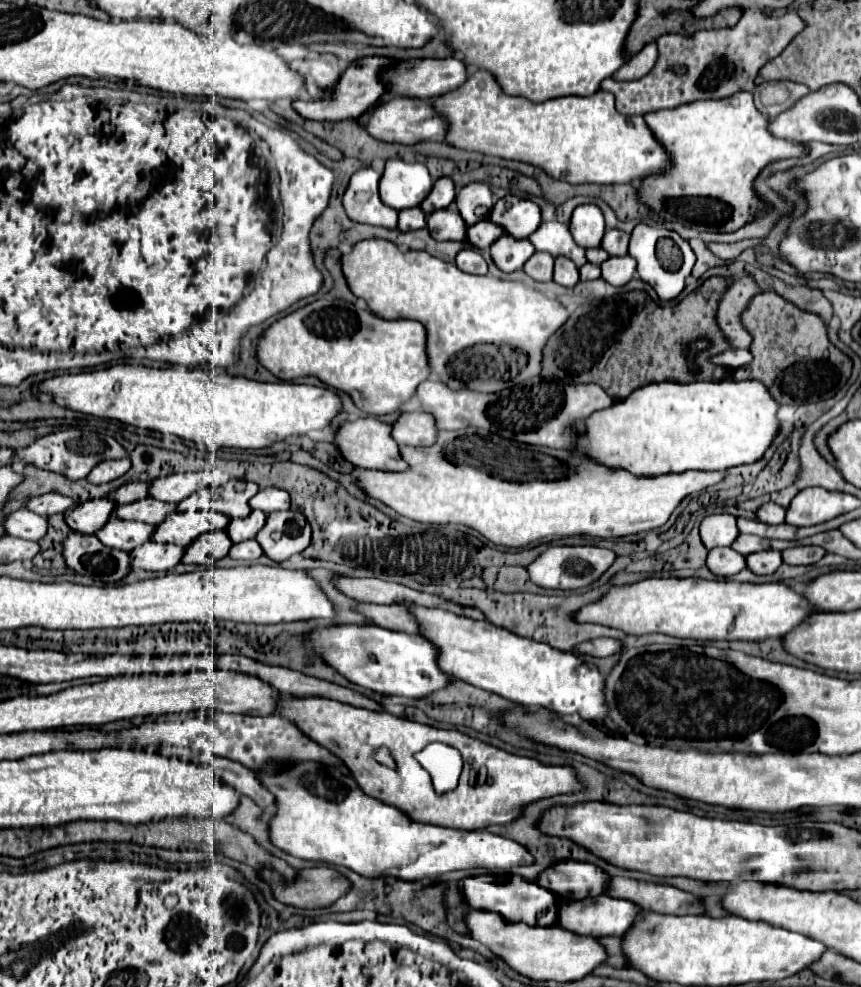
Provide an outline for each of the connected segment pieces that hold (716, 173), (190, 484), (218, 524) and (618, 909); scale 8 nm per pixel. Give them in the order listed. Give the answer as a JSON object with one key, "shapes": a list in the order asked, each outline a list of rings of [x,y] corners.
{"shapes":[[[[736,92],[724,100],[694,100],[682,104],[680,108],[648,112],[644,114],[644,122],[672,156],[672,168],[668,168],[664,176],[648,176],[648,180],[638,180],[638,200],[654,214],[670,216],[676,222],[682,220],[684,226],[698,232],[736,232],[742,228],[752,220],[756,210],[764,210],[764,204],[752,192],[752,180],[758,176],[758,172],[772,160],[794,158],[808,152],[806,146],[776,138],[766,130],[768,118],[756,110],[750,92]]],[[[184,472],[176,476],[164,476],[160,480],[152,480],[148,488],[148,496],[156,498],[160,502],[178,504],[192,492],[204,486],[212,486],[214,476],[212,472]]],[[[194,510],[194,512],[172,512],[168,520],[156,526],[152,540],[160,544],[178,544],[186,548],[200,534],[228,526],[228,516],[216,510]]],[[[596,896],[588,900],[570,900],[564,902],[564,908],[560,908],[560,928],[568,928],[570,932],[576,932],[580,936],[622,936],[634,922],[640,908],[628,900],[616,900],[610,896]]]]}

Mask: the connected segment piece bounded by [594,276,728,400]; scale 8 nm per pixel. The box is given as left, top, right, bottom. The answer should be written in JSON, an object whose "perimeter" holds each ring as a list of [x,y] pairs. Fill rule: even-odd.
{"perimeter":[[[708,278],[698,290],[688,294],[682,302],[678,302],[672,308],[660,308],[660,312],[650,320],[640,320],[630,326],[630,330],[624,332],[622,340],[618,342],[616,352],[608,358],[604,370],[608,368],[610,360],[614,364],[614,372],[600,372],[596,374],[594,382],[608,392],[614,400],[624,400],[630,392],[634,392],[640,386],[646,386],[648,380],[652,382],[692,382],[692,380],[708,380],[718,382],[728,376],[728,370],[722,366],[714,366],[708,362],[710,356],[720,354],[728,350],[728,340],[722,336],[718,324],[716,324],[716,308],[718,300],[726,290],[724,278]],[[696,340],[708,340],[710,348],[704,348],[704,352],[696,352],[696,356],[690,360],[686,356],[686,348],[694,344]]]}

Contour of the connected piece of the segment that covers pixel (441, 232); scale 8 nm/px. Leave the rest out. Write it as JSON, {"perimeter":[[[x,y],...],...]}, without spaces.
{"perimeter":[[[456,208],[432,212],[426,220],[426,228],[428,232],[432,232],[434,240],[456,240],[456,242],[466,240],[466,224]]]}

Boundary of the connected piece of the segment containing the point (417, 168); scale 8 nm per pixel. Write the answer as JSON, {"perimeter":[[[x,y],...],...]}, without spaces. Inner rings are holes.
{"perimeter":[[[400,158],[388,160],[380,178],[380,198],[396,210],[420,206],[430,194],[432,178],[428,168],[420,162],[404,162]]]}

